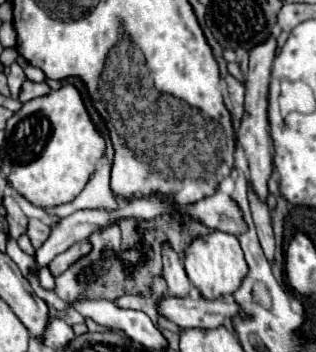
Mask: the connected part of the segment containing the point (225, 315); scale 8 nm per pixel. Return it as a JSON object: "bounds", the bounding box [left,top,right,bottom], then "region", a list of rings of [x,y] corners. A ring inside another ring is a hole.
{"bounds":[156,295,238,329],"region":[[[166,295],[156,301],[156,309],[160,315],[170,319],[182,329],[188,327],[200,327],[200,329],[212,329],[214,325],[224,325],[238,313],[238,305],[224,303],[220,299],[210,301],[210,299],[194,299],[190,295],[186,297],[174,297]]]}

